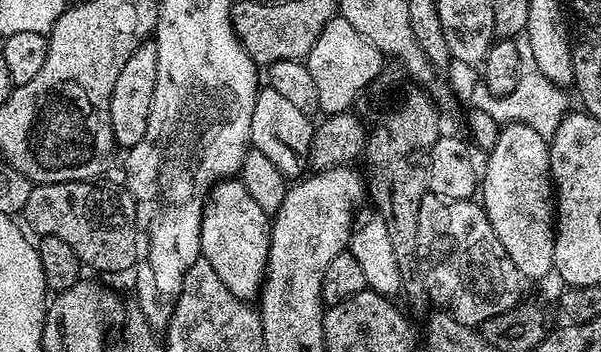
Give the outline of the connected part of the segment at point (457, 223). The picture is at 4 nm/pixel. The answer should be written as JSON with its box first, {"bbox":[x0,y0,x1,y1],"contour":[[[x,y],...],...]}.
{"bbox":[418,194,522,326],"contour":[[[431,194],[422,198],[422,206],[418,210],[418,266],[429,301],[469,326],[482,325],[488,318],[510,310],[522,300],[520,271],[514,262],[510,262],[510,254],[502,250],[502,242],[498,242],[494,226],[490,226],[488,215],[475,199],[448,200]]]}

